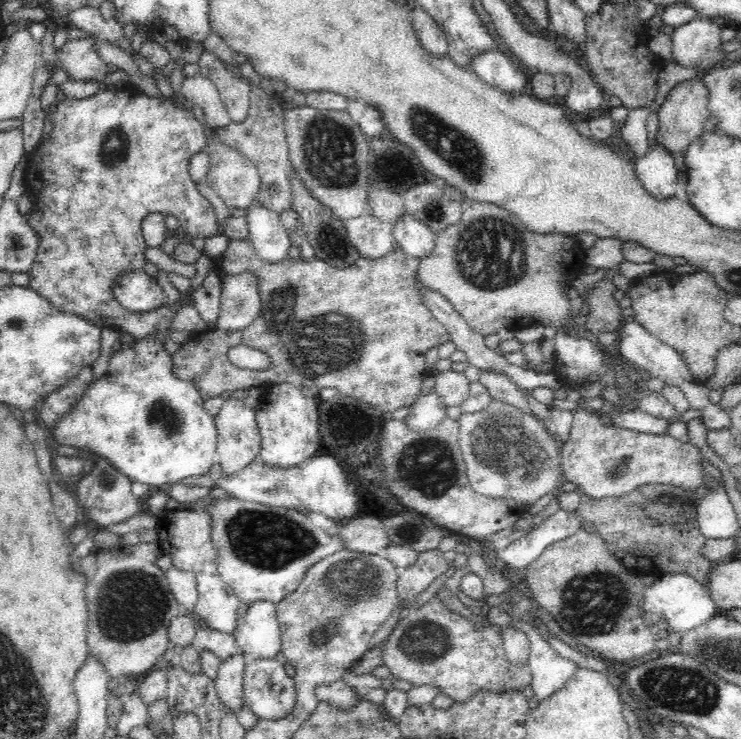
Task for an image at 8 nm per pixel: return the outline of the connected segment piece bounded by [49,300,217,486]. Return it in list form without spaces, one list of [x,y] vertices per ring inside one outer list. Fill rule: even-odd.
[[[192,300],[185,304],[179,302],[180,308],[173,314],[172,323],[164,332],[154,332],[144,340],[130,342],[131,348],[121,348],[113,351],[109,359],[108,372],[99,380],[92,383],[85,395],[76,406],[69,410],[61,420],[49,431],[49,435],[64,446],[91,450],[105,458],[112,466],[123,472],[133,482],[142,482],[152,486],[160,484],[174,484],[190,478],[200,476],[209,471],[217,450],[217,430],[214,416],[204,409],[204,399],[190,382],[179,380],[173,374],[173,357],[164,347],[164,340],[173,330],[195,332],[206,331],[208,327],[196,311]]]

